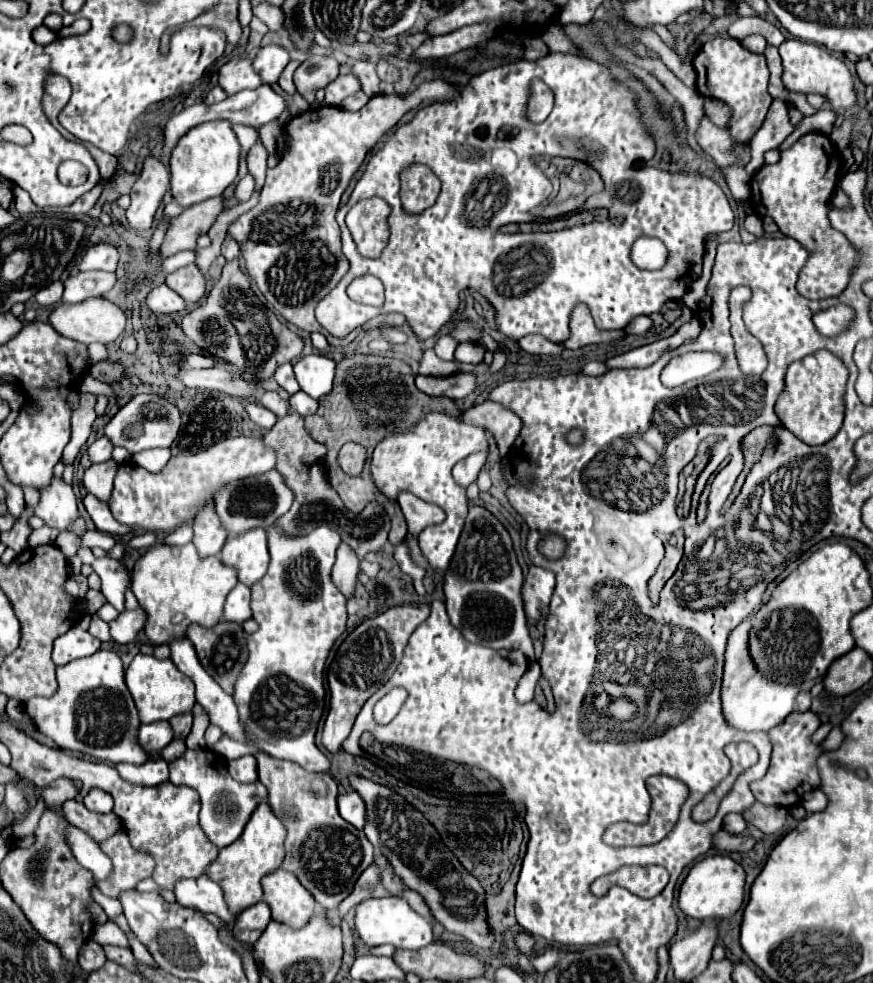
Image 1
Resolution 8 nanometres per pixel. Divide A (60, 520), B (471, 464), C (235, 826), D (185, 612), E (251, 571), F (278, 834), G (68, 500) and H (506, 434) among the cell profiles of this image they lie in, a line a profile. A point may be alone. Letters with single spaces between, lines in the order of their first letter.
A G
B
C
D
E
F
H

